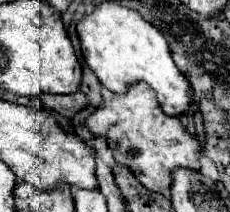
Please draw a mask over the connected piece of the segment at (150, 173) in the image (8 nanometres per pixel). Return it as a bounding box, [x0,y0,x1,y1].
[85,82,201,192]

